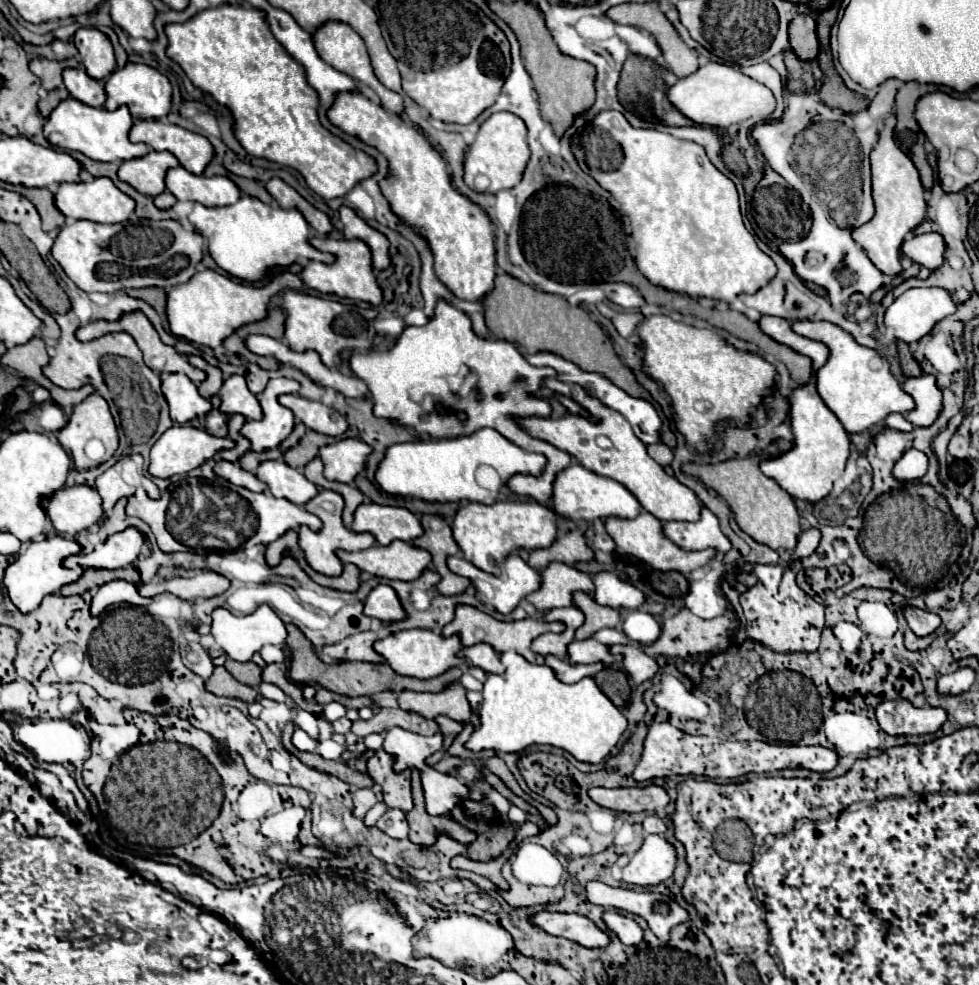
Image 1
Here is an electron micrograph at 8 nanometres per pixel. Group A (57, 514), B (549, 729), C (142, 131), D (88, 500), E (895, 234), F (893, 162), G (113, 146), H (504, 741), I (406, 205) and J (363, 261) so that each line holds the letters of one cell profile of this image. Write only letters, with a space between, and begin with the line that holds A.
A D
B H
C
E F
G
I
J

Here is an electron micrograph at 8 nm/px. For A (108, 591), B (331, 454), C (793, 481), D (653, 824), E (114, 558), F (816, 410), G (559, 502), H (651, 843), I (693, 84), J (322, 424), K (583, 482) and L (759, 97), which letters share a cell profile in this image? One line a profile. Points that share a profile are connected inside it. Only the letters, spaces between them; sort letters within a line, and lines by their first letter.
A
B
C F
D
E
G K
H
I L
J

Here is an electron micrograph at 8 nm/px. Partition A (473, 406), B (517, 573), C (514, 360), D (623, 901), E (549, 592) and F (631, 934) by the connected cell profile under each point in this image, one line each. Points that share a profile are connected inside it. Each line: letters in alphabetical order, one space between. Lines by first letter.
A C
B
D
E
F

